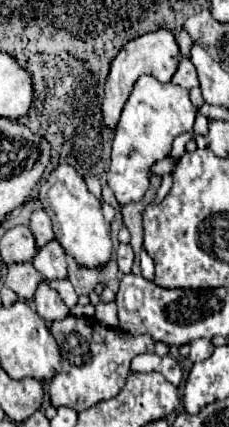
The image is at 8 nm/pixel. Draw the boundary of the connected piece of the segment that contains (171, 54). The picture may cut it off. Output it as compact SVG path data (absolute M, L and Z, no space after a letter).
M155 30L149 34L143 34L131 42L127 42L127 46L123 46L123 50L119 50L119 54L115 56L111 70L109 70L109 78L107 78L107 86L105 86L105 100L103 100L103 118L105 124L115 128L119 122L119 114L133 90L133 84L137 82L137 78L141 74L151 74L155 78L159 78L159 82L169 82L177 70L181 56L179 56L179 46L175 42L175 36L169 30Z

